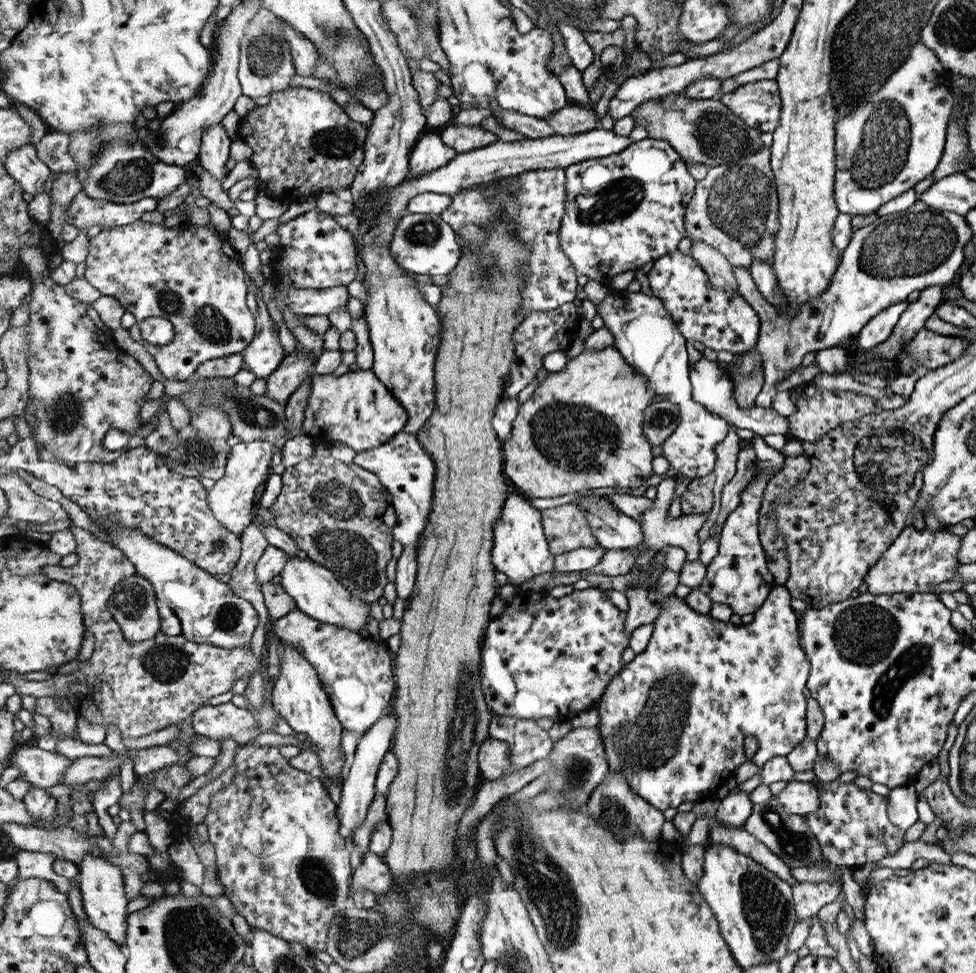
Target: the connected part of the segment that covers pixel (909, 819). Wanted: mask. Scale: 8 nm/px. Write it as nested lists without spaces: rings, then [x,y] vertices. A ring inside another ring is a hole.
[[[914,785],[889,790],[886,796],[887,813],[894,827],[906,831],[919,819],[917,802],[920,797]]]

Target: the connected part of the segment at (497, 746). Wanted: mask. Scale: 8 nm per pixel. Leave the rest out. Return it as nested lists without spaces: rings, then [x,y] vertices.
[[[494,738],[483,742],[479,750],[479,763],[480,772],[488,780],[496,780],[518,771],[509,760],[508,743]]]

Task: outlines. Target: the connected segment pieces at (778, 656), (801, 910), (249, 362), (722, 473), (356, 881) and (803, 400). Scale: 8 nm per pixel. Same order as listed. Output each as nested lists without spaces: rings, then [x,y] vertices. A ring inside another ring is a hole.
[[[648,549],[642,551],[635,560],[635,566],[643,572],[649,574],[652,586],[648,588],[650,600],[654,600],[653,604],[659,604],[661,611],[658,616],[653,620],[653,631],[650,640],[647,642],[646,648],[637,654],[635,658],[628,664],[624,664],[624,672],[620,672],[620,676],[616,676],[616,680],[612,681],[612,688],[608,688],[608,696],[604,696],[604,700],[600,700],[597,706],[600,722],[597,726],[600,729],[603,743],[607,753],[607,763],[610,770],[619,772],[622,776],[626,777],[629,782],[630,788],[646,799],[654,808],[658,810],[666,810],[666,808],[677,808],[682,802],[692,801],[704,802],[712,797],[716,790],[726,784],[726,782],[733,776],[734,771],[741,764],[747,761],[744,755],[744,740],[748,736],[753,736],[758,740],[759,749],[755,755],[750,758],[750,762],[761,767],[767,760],[774,758],[774,756],[787,756],[788,753],[802,741],[806,740],[806,698],[804,698],[804,686],[809,676],[806,672],[811,674],[811,664],[808,664],[810,658],[804,654],[804,650],[800,648],[800,636],[798,636],[798,618],[796,612],[791,605],[792,598],[788,590],[782,585],[772,588],[771,595],[768,596],[763,606],[759,608],[754,614],[754,619],[750,624],[735,625],[730,621],[720,621],[714,619],[710,614],[696,612],[690,605],[677,596],[668,596],[662,598],[656,594],[656,584],[663,573],[658,567],[653,571],[653,564],[657,557],[656,551]]]
[[[798,881],[791,887],[796,922],[818,915],[822,906],[834,903],[841,892],[841,886],[834,881],[831,883]]]
[[[258,301],[258,315],[256,316],[256,330],[250,346],[244,350],[243,360],[246,366],[257,378],[268,378],[272,372],[278,370],[284,360],[284,348],[278,340],[276,330],[272,328],[266,303]]]
[[[726,423],[730,426],[728,434],[716,448],[715,484],[713,487],[713,497],[716,505],[721,504],[721,491],[724,486],[735,476],[736,466],[738,466],[738,453],[740,453],[742,442],[742,439],[736,435],[737,428],[735,424]]]
[[[369,850],[356,868],[352,884],[357,891],[364,889],[377,895],[389,894],[395,886],[395,876],[382,857]]]
[[[809,383],[794,386],[786,391],[790,396],[790,402],[794,404],[796,411],[788,416],[789,427],[791,428],[791,438],[801,442],[814,442],[823,438],[827,432],[835,430],[844,423],[858,420],[872,412],[879,412],[876,399],[866,395],[855,394],[852,391],[818,391]]]

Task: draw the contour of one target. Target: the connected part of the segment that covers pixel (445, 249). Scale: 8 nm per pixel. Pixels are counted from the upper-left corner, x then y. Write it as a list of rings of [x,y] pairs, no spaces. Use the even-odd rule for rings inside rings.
[[[404,214],[391,240],[392,257],[407,272],[415,275],[448,274],[455,270],[463,255],[460,236],[437,214]]]

